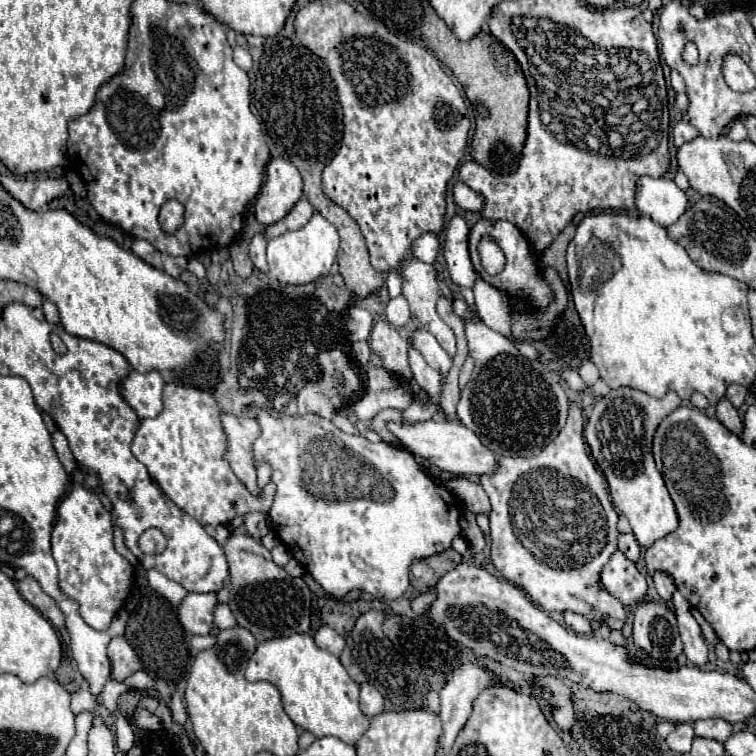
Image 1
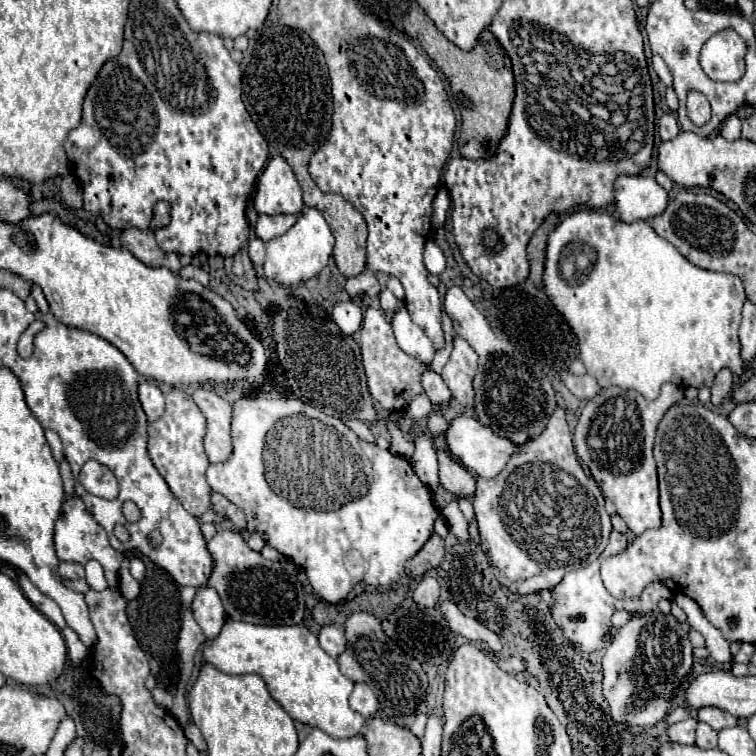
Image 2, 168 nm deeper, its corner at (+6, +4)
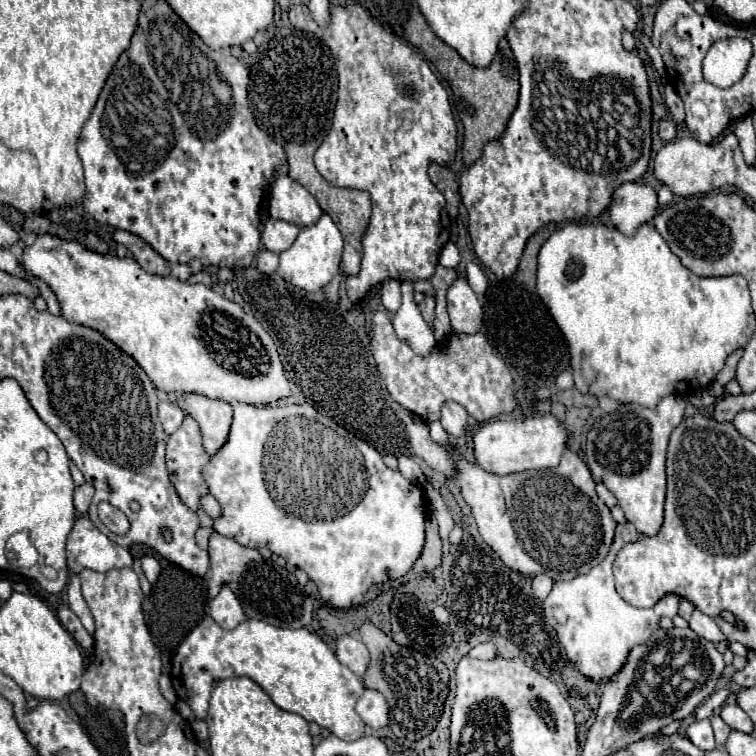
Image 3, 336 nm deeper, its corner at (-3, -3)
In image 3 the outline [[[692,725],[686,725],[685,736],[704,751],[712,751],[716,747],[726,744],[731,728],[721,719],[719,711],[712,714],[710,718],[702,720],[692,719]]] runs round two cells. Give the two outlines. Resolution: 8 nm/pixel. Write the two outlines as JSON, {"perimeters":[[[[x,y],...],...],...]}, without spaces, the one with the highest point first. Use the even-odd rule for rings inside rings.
{"perimeters":[[[[719,711],[714,712],[710,720],[717,746],[724,746],[731,731],[730,726],[721,719]]],[[[705,718],[702,720],[692,719],[692,725],[686,725],[685,736],[696,745],[696,747],[704,751],[712,751],[716,749],[717,744],[715,740],[715,735],[711,726],[710,718]]]]}

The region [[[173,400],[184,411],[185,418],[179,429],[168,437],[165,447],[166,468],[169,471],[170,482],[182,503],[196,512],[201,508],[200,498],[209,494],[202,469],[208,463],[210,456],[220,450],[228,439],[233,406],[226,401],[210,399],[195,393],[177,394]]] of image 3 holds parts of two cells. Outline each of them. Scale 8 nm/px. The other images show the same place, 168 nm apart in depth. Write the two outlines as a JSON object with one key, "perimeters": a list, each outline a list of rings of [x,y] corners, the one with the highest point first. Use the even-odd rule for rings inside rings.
{"perimeters":[[[[195,393],[177,394],[173,400],[185,414],[198,422],[202,432],[204,450],[210,456],[224,446],[233,419],[231,404]]],[[[185,414],[179,429],[168,437],[165,447],[165,463],[169,471],[170,482],[176,489],[176,494],[178,494],[184,505],[195,512],[201,508],[200,498],[209,494],[208,487],[202,476],[202,469],[209,459],[210,455],[203,447],[202,432],[198,422]]]]}

